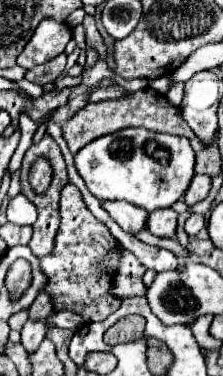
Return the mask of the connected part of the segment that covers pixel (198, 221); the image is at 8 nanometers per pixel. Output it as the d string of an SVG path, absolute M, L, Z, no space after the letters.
M191 215L191 217L187 219L187 223L185 223L185 233L187 233L189 237L195 237L203 227L205 227L203 215Z

